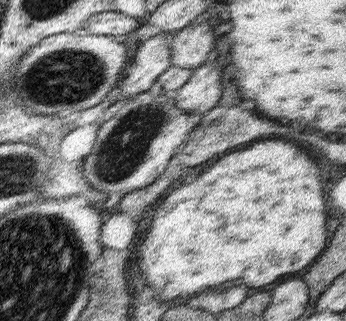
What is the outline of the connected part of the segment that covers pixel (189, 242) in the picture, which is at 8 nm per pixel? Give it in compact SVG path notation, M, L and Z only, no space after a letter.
M282 140L256 142L244 150L236 150L236 152L226 154L210 170L202 172L202 176L196 182L184 184L180 190L174 190L172 194L168 194L164 198L164 202L158 206L158 210L154 210L152 220L149 222L150 230L146 232L141 243L135 249L138 253L139 271L146 280L146 284L152 286L156 295L164 300L192 297L192 294L199 295L200 292L208 291L208 288L224 290L226 286L236 286L236 284L260 288L260 286L272 284L282 276L294 274L294 272L306 268L320 256L320 253L326 248L326 220L328 220L328 216L324 212L326 212L326 200L324 200L324 192L322 192L322 184L320 184L320 170L316 166L316 162L306 152L298 150L290 142L282 142Z

